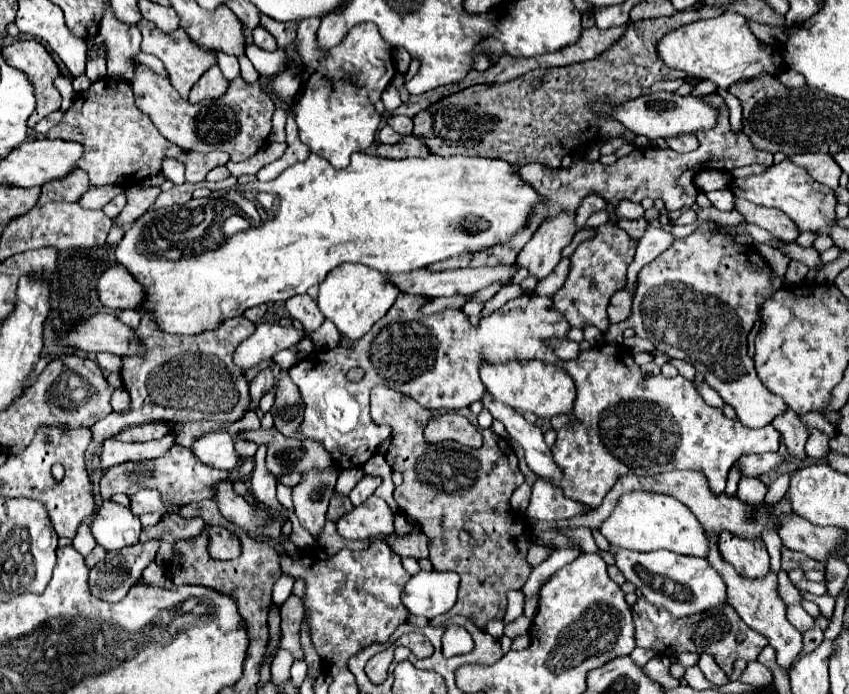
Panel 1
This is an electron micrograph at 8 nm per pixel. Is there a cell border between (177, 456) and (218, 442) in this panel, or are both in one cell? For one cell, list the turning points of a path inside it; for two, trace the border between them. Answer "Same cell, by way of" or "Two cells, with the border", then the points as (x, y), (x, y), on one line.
Two cells, with the border (189, 446), (189, 452), (201, 464), (207, 465), (209, 468), (233, 473)

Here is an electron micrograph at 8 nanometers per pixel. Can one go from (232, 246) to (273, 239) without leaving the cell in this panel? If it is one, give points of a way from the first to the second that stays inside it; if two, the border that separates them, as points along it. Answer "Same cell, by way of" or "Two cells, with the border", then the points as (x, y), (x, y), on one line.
Same cell, by way of (253, 246)

